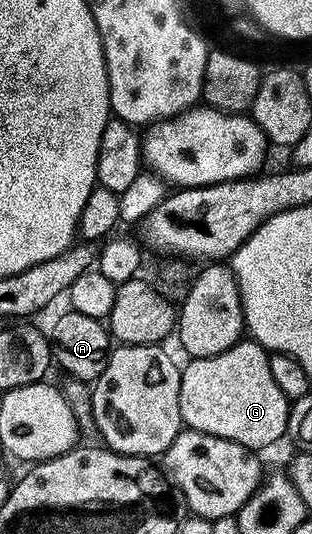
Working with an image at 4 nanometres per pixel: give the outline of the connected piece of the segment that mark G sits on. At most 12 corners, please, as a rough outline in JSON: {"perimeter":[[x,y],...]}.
{"perimeter":[[242,338],[181,368],[186,429],[262,450],[291,401]]}

